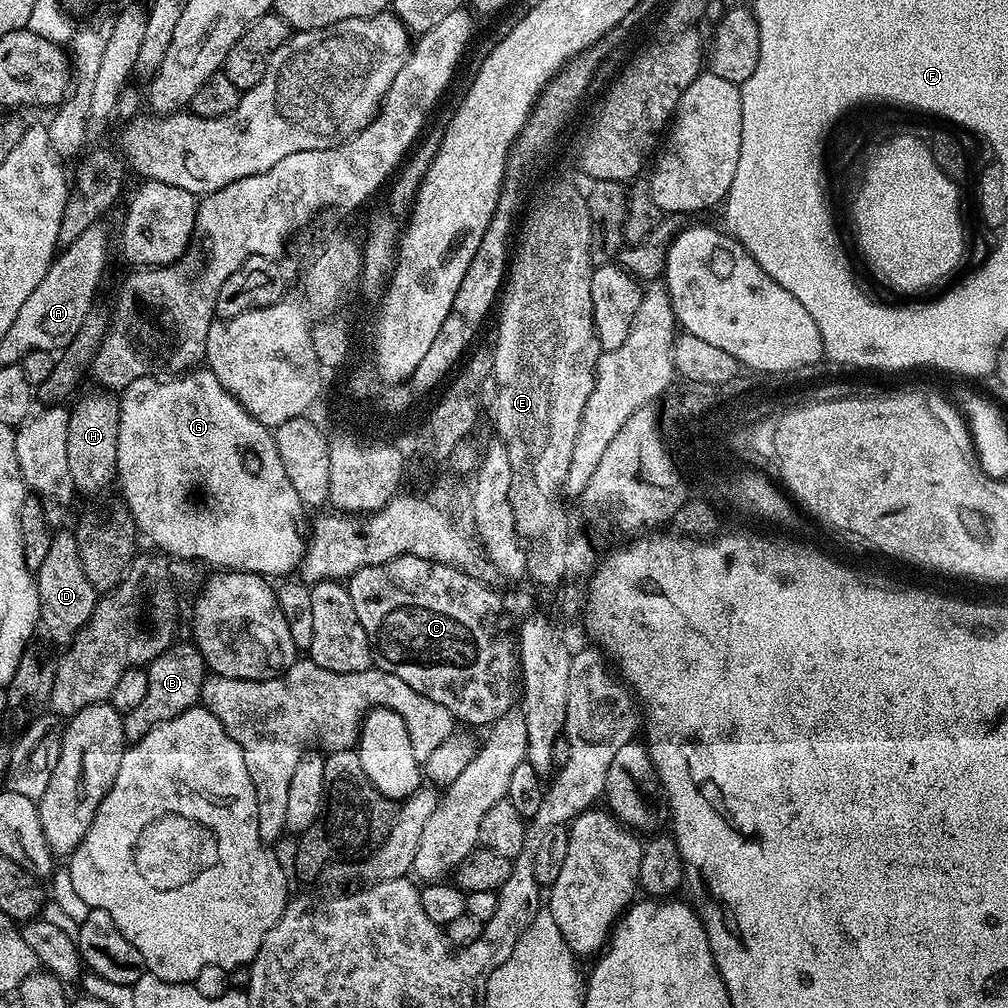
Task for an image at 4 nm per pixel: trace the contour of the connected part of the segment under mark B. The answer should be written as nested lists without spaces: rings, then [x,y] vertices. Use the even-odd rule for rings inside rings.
[[[173,643],[171,648],[167,648],[162,655],[154,658],[152,663],[147,665],[146,695],[142,697],[139,706],[134,706],[123,713],[125,741],[140,740],[146,734],[150,734],[154,726],[162,726],[162,722],[170,722],[170,718],[178,718],[178,714],[201,703],[200,691],[206,679],[206,665],[195,643],[187,643]]]

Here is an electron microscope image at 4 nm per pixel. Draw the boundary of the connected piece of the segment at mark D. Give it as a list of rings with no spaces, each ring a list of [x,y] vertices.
[[[57,531],[50,542],[50,551],[46,554],[42,566],[34,573],[36,593],[40,603],[40,624],[52,635],[59,646],[71,644],[73,638],[85,628],[94,614],[98,593],[90,586],[86,570],[82,570],[82,558],[78,558],[78,542],[75,531]]]

